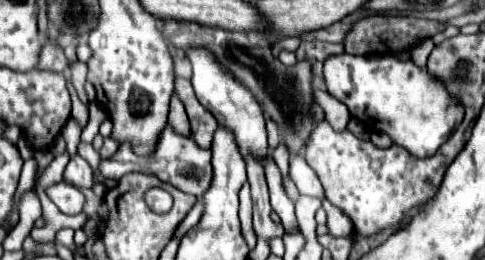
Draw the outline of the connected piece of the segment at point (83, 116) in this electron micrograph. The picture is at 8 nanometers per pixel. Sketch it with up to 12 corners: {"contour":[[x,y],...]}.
{"contour":[[70,80],[67,88],[72,101],[71,117],[83,129],[89,119],[83,104]]}

